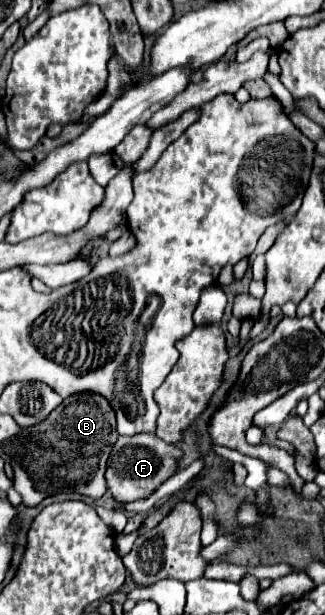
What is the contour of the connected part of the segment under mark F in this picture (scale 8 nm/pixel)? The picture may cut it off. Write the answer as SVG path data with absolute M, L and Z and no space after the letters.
M117 438L109 462L107 462L107 488L119 502L133 502L139 498L147 498L153 490L157 490L175 470L181 458L181 450L167 442L131 442L131 438Z

